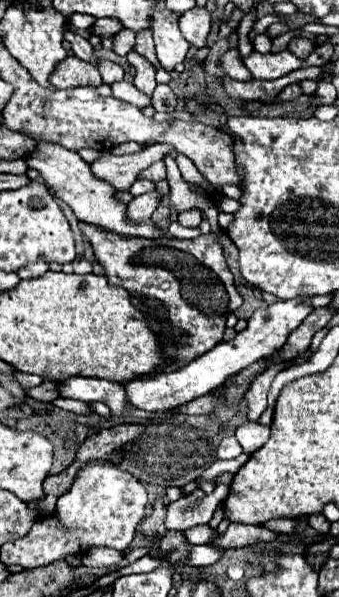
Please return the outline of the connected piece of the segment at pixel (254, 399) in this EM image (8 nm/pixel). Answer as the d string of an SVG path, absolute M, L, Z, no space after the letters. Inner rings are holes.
M287 360L287 362L281 362L281 364L277 364L277 366L269 366L255 382L253 382L253 386L251 386L251 390L245 394L245 398L247 398L247 402L249 402L249 420L257 420L261 414L263 414L263 410L267 408L267 392L269 392L269 386L271 386L271 382L273 382L273 378L281 372L281 370L285 370L285 368L289 368L293 364L293 360Z

